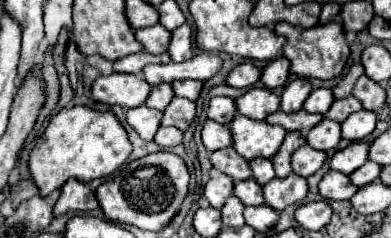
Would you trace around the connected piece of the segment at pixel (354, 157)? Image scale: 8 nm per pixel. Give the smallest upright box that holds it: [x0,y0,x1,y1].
[329,142,369,174]

